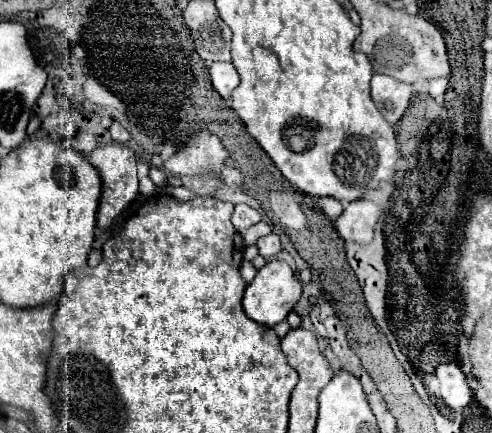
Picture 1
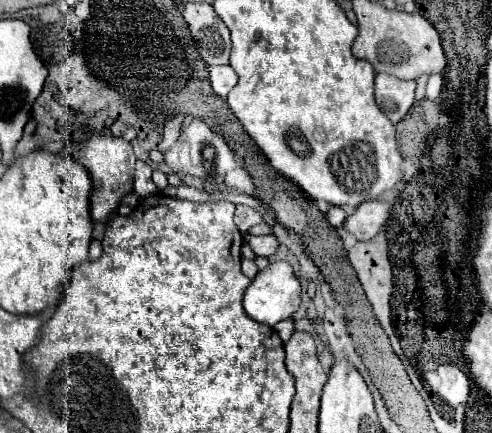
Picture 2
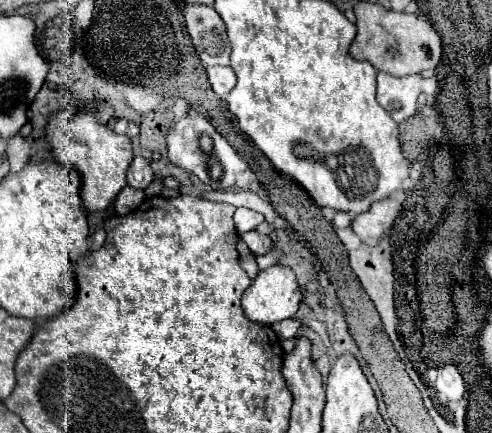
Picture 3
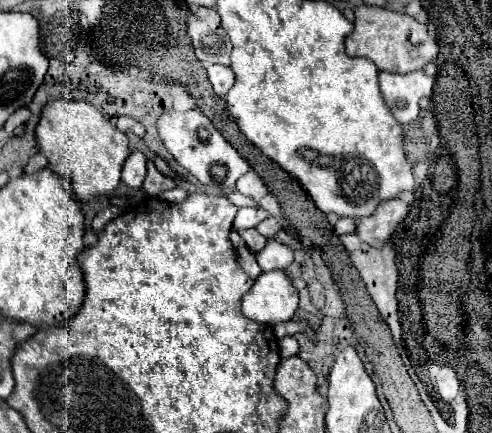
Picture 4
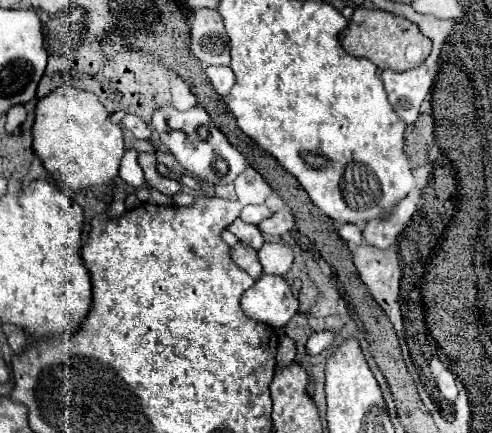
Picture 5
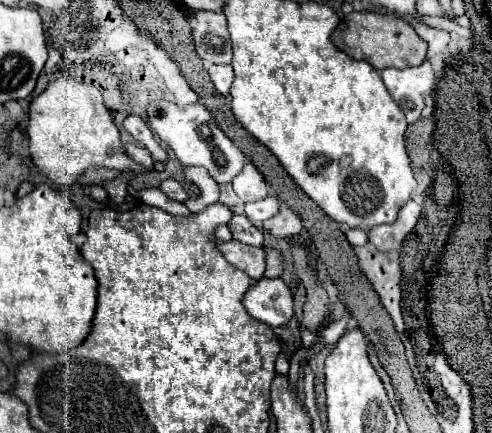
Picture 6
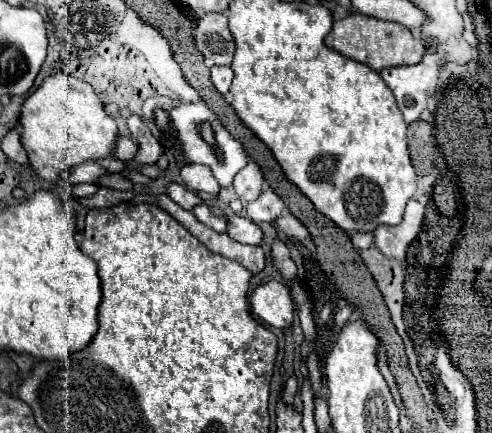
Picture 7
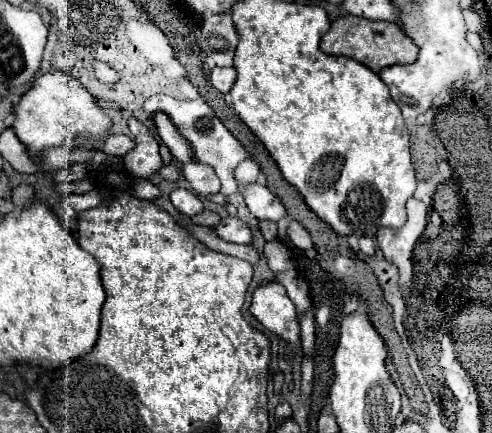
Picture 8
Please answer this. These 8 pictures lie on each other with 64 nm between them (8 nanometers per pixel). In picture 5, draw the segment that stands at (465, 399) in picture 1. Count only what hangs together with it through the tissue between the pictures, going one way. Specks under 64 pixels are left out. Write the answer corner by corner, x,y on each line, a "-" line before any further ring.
446,367
446,370
438,376
438,388
440,388
440,392
446,396
447,400
453,400
456,398
458,389
456,386
454,374
448,370

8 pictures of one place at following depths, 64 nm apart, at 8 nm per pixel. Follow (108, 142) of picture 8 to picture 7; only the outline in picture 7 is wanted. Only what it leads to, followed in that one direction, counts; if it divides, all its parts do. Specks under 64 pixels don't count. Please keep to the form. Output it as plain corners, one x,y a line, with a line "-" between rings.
118,136
118,140
116,140
116,150
114,150
114,156
118,156
120,160
124,160
124,158
132,158
132,156
136,154
136,150
138,150
138,146
136,146
136,142
134,142
132,138

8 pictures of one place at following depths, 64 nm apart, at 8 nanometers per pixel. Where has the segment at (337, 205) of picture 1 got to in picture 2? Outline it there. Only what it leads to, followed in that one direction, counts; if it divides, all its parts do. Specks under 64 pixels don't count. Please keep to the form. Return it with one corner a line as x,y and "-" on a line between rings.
330,206
330,212
328,212
328,222
334,226
334,228
338,228
338,226
342,226
344,224
344,220
348,218
348,214
346,214
346,210
344,208
336,208
336,206

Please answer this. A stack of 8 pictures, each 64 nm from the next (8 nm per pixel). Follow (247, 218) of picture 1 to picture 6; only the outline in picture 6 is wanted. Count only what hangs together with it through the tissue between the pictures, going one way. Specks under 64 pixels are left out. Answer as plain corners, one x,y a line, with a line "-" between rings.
264,198
264,200
258,200
254,204
246,204
244,210
246,210
246,218
260,226
264,220
268,220
270,216
274,216
278,212
280,206
276,206
276,198

